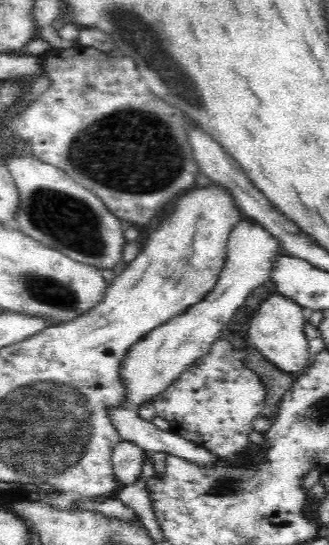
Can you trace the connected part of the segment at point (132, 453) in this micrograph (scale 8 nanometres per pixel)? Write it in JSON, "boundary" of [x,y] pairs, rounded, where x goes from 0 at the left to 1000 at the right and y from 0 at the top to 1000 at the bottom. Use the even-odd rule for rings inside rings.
{"boundary":[[[362,809],[343,824],[347,875],[365,892],[401,890],[441,868],[441,828],[398,809]]]}

